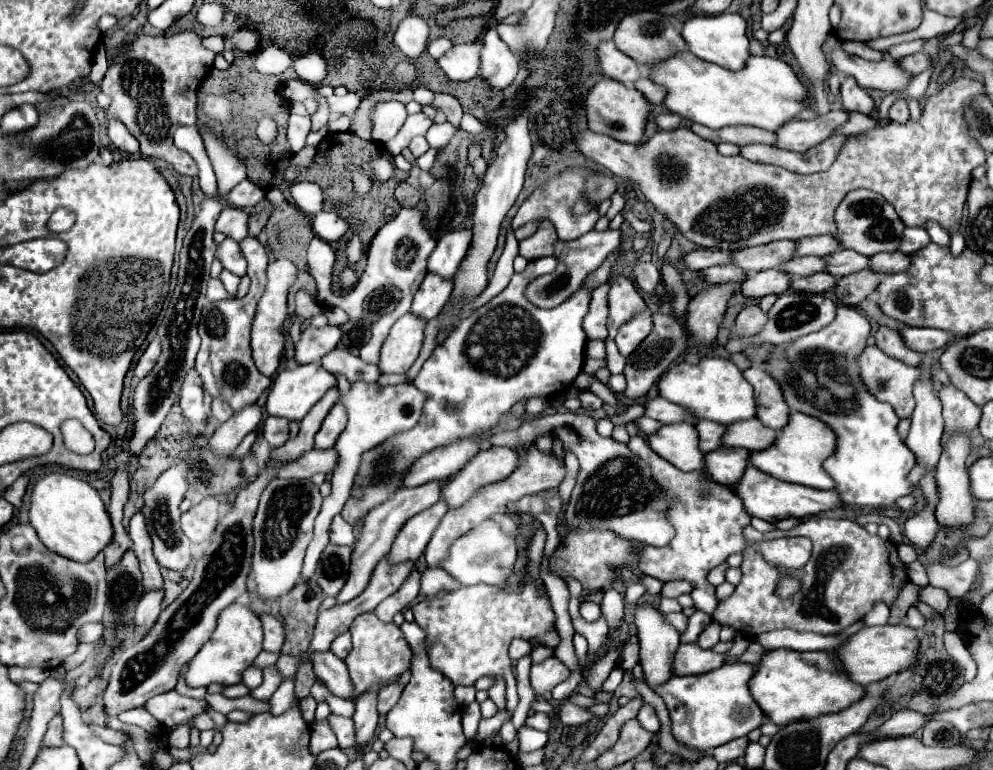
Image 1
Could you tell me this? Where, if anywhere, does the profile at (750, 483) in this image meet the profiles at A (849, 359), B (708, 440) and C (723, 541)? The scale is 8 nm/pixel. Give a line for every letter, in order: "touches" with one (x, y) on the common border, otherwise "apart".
A: touches (839, 497)
B: apart
C: touches (741, 501)

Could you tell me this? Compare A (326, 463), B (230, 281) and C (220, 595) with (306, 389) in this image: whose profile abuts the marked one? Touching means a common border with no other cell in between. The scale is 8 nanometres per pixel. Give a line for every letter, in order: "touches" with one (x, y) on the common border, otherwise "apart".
A: apart
B: apart
C: touches (317, 402)

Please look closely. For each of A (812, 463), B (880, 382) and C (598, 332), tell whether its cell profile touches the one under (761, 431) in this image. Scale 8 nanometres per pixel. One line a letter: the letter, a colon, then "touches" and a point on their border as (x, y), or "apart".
A: touches (768, 446)
B: apart
C: apart

